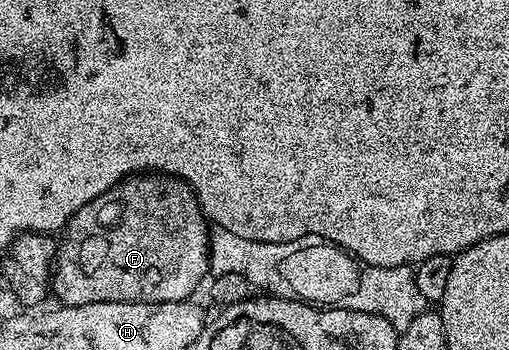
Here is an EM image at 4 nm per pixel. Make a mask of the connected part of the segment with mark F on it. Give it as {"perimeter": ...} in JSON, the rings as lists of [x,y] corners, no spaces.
{"perimeter":[[[136,174],[115,184],[105,194],[93,198],[81,210],[67,221],[65,231],[57,244],[57,251],[53,261],[53,296],[59,300],[60,305],[85,306],[93,302],[121,302],[122,304],[164,304],[165,302],[177,302],[178,300],[191,300],[194,292],[198,290],[199,283],[206,281],[211,266],[211,233],[209,221],[203,214],[199,205],[199,199],[195,197],[195,191],[184,180],[178,180],[175,176],[166,174]]]}

